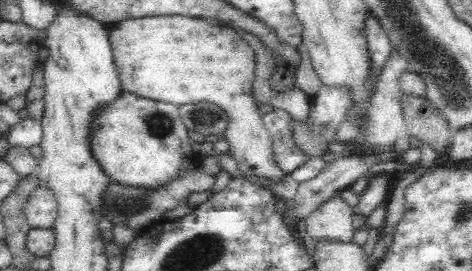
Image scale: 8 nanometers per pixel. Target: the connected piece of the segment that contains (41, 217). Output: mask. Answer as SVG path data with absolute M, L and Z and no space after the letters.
M44 185L32 187L25 202L23 213L31 227L53 226L58 212L58 201L54 191Z

